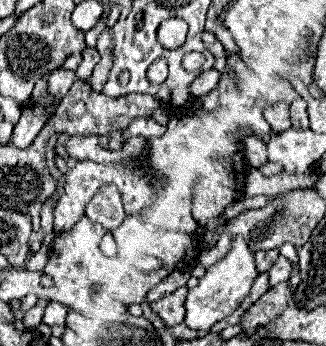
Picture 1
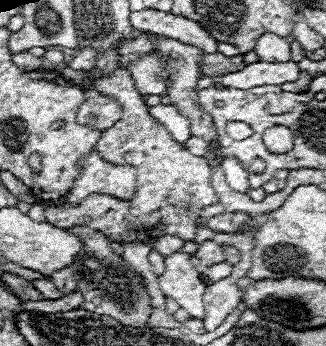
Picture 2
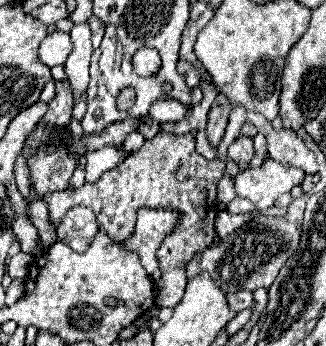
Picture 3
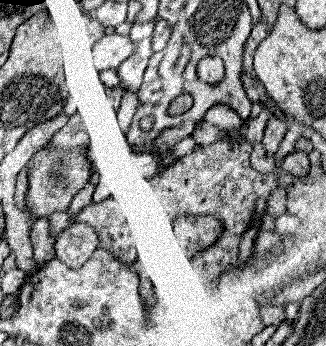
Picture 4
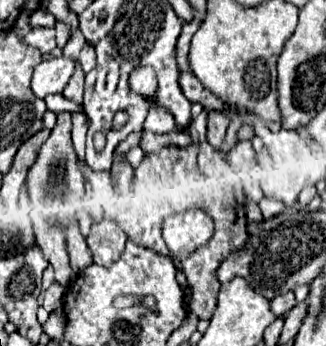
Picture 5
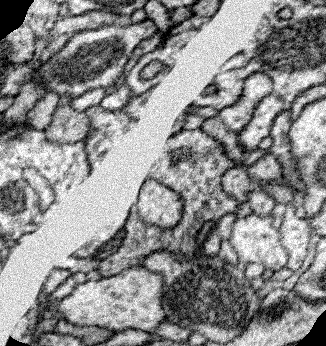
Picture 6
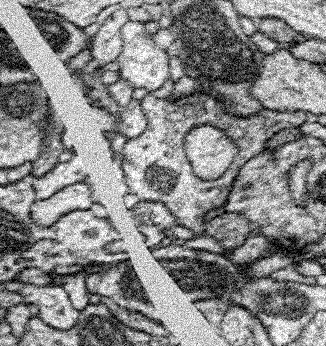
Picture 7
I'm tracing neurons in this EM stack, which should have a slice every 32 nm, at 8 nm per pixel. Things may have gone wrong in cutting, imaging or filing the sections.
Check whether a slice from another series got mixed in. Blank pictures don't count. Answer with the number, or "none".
none

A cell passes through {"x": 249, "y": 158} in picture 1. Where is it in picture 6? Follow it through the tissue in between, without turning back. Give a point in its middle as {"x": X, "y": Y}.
{"x": 224, "y": 227}

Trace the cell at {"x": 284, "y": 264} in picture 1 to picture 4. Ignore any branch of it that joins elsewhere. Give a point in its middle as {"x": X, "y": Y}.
{"x": 257, "y": 343}

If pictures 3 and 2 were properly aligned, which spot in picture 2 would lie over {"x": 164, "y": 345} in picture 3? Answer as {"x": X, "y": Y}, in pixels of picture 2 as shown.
{"x": 5, "y": 219}

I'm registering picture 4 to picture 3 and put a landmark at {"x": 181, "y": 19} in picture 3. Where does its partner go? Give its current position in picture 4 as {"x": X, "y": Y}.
{"x": 242, "y": 31}

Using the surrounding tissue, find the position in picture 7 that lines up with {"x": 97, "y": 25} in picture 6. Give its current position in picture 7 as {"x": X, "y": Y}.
{"x": 134, "y": 314}

